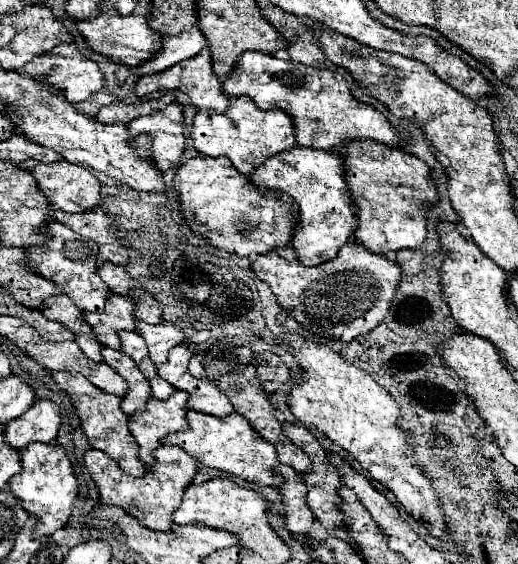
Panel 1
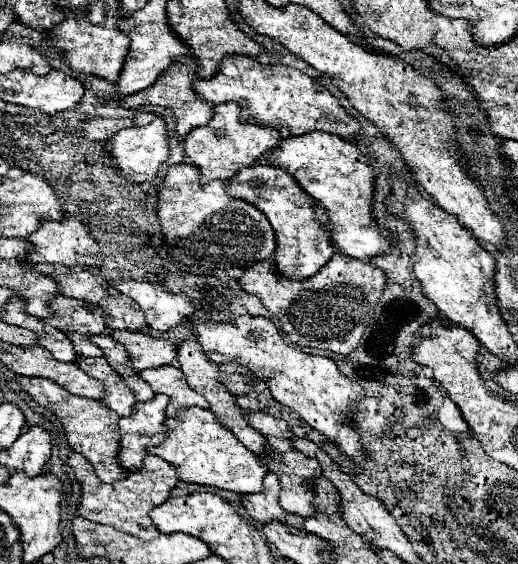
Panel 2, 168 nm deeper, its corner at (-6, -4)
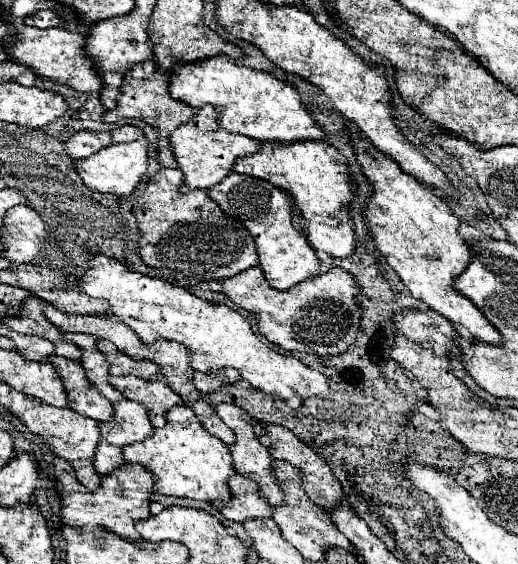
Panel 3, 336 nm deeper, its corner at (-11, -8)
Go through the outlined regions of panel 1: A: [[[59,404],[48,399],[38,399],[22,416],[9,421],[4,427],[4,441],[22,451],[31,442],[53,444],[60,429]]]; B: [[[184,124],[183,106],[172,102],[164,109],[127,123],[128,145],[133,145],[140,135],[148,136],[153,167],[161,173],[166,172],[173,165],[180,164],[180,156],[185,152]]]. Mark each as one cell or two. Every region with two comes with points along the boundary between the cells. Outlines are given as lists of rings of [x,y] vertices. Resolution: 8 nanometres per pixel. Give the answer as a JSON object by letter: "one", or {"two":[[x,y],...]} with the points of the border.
{"A":"one","B":"one"}

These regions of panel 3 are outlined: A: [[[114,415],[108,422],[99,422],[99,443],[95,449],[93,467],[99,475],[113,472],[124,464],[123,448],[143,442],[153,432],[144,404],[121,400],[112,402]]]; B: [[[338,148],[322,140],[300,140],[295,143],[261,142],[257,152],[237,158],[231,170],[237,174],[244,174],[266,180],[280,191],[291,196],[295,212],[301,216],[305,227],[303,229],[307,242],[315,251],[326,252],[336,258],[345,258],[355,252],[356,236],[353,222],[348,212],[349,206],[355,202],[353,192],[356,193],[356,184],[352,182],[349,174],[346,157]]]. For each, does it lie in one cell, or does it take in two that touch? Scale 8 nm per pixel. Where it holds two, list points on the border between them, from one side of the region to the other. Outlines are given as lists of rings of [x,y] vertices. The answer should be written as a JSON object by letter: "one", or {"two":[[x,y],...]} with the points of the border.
{"A":"one","B":"one"}

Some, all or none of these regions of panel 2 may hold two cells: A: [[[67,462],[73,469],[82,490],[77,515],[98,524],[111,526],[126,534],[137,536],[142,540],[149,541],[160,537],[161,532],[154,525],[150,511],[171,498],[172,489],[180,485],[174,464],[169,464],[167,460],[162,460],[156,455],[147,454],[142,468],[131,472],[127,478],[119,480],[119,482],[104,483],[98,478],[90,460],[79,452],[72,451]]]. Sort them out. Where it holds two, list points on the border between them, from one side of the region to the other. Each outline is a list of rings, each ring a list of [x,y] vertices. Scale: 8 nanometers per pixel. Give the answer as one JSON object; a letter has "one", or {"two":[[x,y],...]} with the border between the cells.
{"A":"one"}

